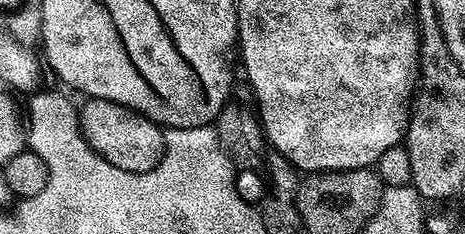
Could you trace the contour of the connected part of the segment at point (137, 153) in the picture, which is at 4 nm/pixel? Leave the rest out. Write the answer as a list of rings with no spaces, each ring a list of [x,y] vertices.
[[[94,98],[82,102],[84,104],[79,108],[79,128],[95,152],[121,170],[148,172],[157,167],[163,157],[164,129],[160,125],[124,104]]]

